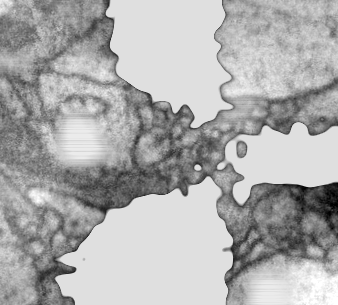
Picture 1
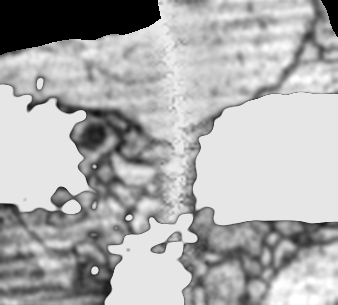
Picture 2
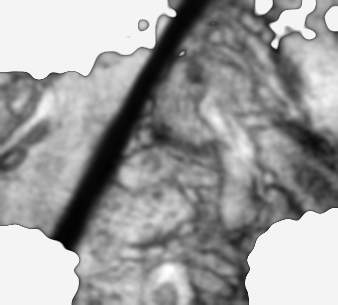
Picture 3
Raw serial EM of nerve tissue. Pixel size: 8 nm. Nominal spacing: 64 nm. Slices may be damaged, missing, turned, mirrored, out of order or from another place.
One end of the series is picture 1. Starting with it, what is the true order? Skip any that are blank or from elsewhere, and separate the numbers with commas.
1, 2, 3

